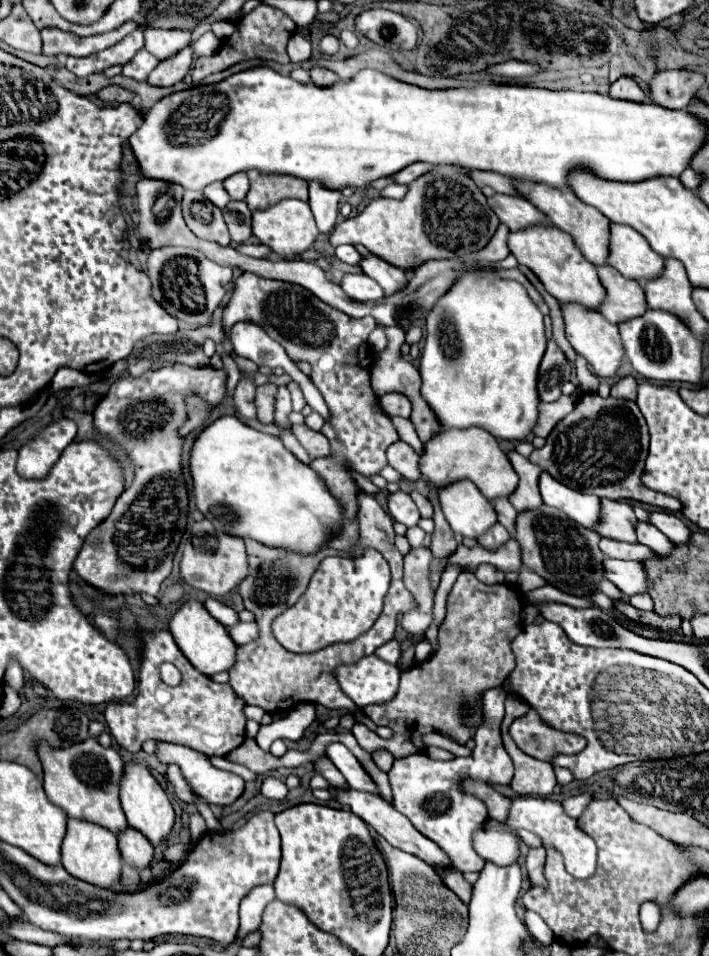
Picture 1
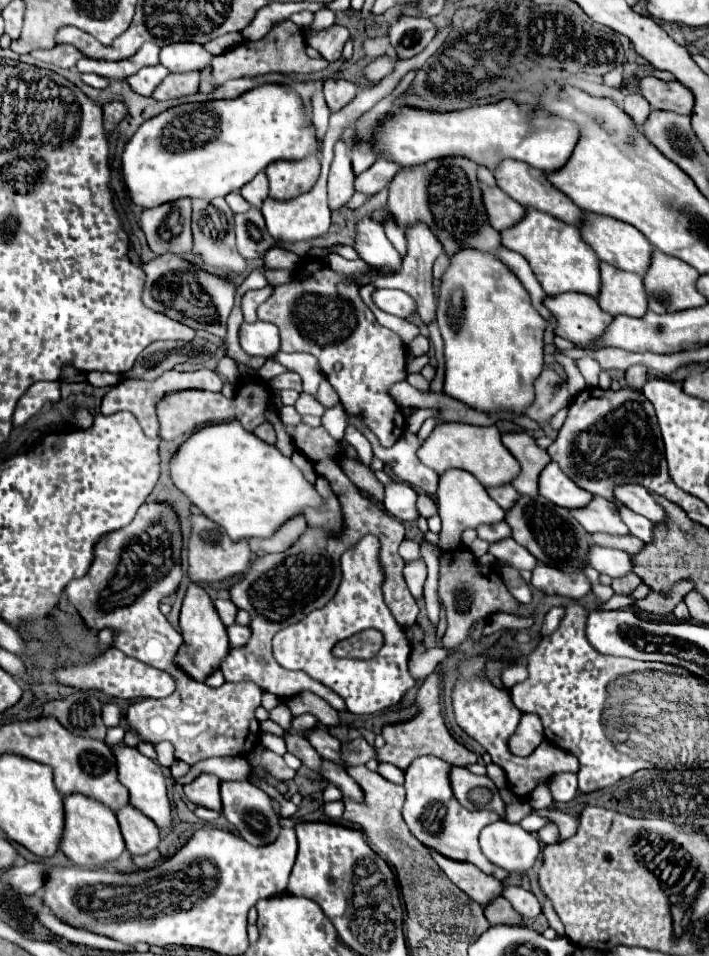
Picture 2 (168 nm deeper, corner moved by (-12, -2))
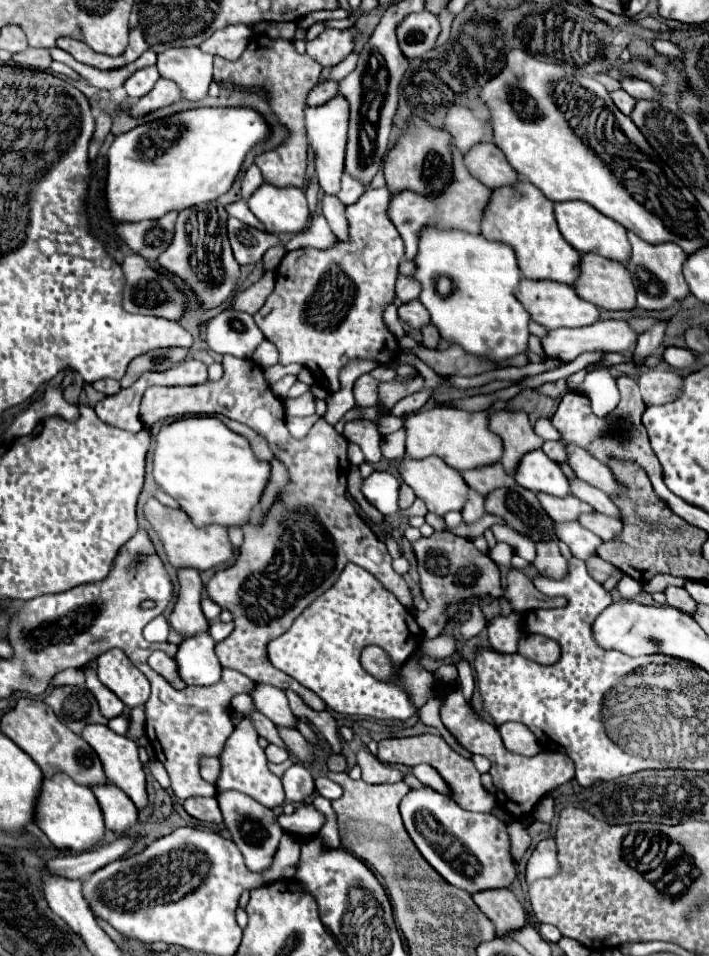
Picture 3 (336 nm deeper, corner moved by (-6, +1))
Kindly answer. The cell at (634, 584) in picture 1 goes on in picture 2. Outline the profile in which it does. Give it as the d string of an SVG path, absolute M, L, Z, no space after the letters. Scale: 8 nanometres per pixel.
M589 546L589 566L593 566L599 574L607 574L611 578L621 578L631 572L629 554L603 546Z

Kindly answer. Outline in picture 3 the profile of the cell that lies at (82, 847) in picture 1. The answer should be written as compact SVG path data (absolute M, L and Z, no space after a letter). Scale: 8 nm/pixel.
M55 775L43 779L43 791L39 795L39 829L49 837L57 849L87 851L101 845L105 837L105 821L97 797L89 787L77 785L67 775Z

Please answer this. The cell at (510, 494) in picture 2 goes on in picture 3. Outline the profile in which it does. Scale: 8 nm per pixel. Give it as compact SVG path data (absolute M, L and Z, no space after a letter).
M495 463L491 467L479 467L479 469L471 469L471 471L463 471L461 475L467 481L467 485L473 487L483 497L487 497L491 491L495 491L499 487L515 485L515 479L503 471L501 463Z

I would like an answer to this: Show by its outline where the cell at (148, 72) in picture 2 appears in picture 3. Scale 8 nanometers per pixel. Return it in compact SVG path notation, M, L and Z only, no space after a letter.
M149 65L149 67L143 67L143 69L139 69L137 73L133 73L127 81L125 81L125 91L127 91L127 95L131 97L131 99L139 99L139 97L143 97L143 95L147 95L151 89L153 89L153 85L155 85L155 81L159 79L159 71L157 71L157 67L155 65Z

